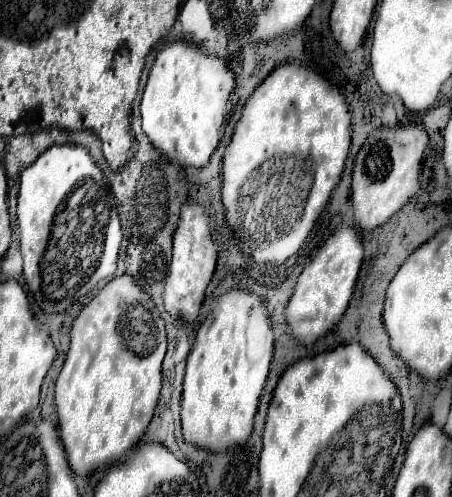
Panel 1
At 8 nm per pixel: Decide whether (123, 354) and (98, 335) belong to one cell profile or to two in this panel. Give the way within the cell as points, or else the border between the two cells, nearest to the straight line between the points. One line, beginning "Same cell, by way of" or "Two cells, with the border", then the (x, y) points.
Same cell, by way of (109, 346)

